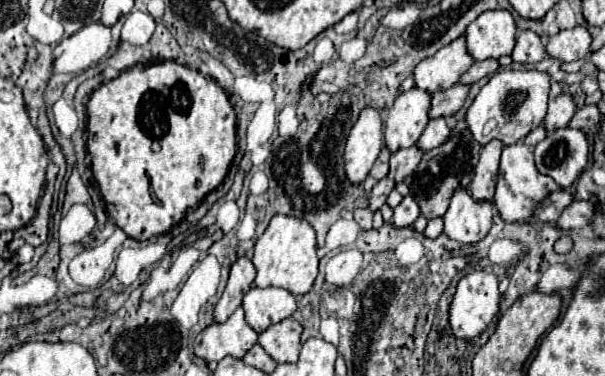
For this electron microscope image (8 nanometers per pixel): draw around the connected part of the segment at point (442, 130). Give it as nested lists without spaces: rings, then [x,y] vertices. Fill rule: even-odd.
[[[444,118],[430,120],[430,122],[428,122],[428,126],[424,128],[424,132],[422,132],[420,140],[416,142],[416,146],[418,146],[422,152],[428,152],[428,150],[432,150],[432,148],[440,146],[440,144],[448,138],[448,134],[450,134],[450,128],[446,126]]]

